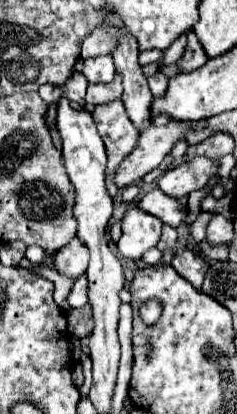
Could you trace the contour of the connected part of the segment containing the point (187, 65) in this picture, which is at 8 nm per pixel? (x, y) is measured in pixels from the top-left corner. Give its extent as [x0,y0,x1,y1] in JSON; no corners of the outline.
[177,30,209,72]

